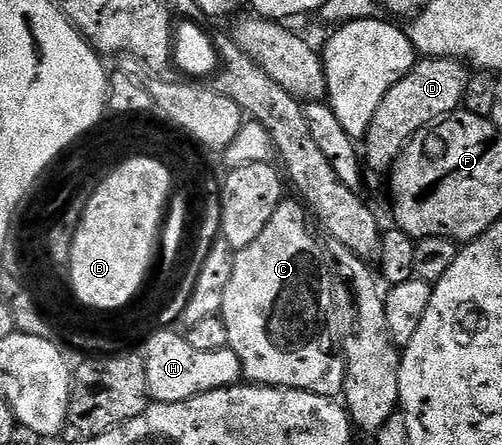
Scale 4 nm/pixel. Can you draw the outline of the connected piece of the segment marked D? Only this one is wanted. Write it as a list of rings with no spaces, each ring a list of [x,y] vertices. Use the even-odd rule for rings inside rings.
[[[450,58],[420,59],[411,72],[405,74],[405,78],[401,78],[401,82],[397,82],[397,86],[393,86],[393,90],[389,90],[389,94],[385,94],[385,98],[381,98],[381,106],[377,106],[377,114],[373,114],[373,122],[365,137],[366,167],[368,169],[369,167],[384,168],[384,170],[394,168],[395,161],[403,153],[403,147],[411,141],[416,132],[420,132],[422,128],[428,127],[432,122],[438,122],[443,117],[452,115],[463,104],[463,92],[467,88],[468,75],[468,69],[458,60]]]

